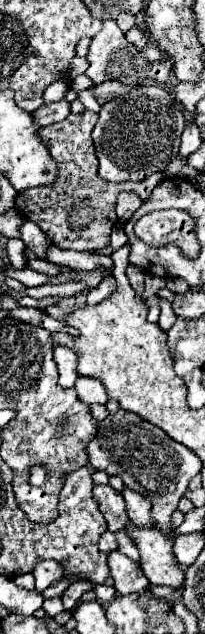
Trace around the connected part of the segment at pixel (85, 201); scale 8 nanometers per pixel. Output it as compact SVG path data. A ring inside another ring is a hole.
M84 111L80 115L70 113L64 121L42 127L38 135L46 145L48 153L58 165L58 179L50 187L32 187L16 195L16 209L22 211L30 221L34 221L46 237L60 249L72 251L96 251L110 243L110 231L114 227L114 205L120 191L142 191L142 199L162 181L158 173L144 181L124 181L108 183L98 177L98 159L92 145L92 127L98 121L98 113Z

